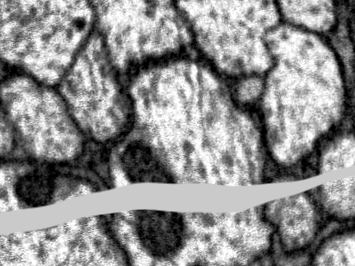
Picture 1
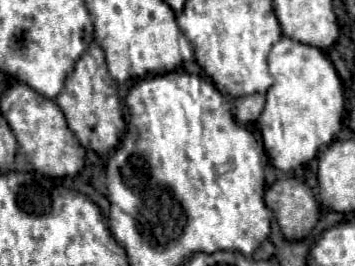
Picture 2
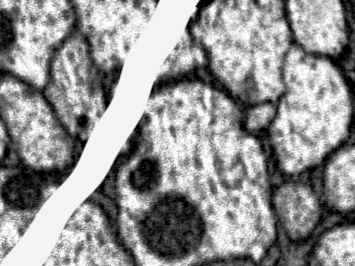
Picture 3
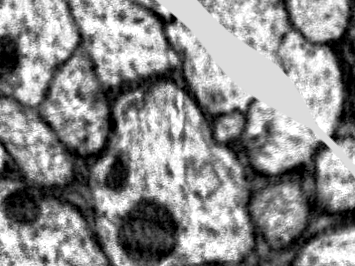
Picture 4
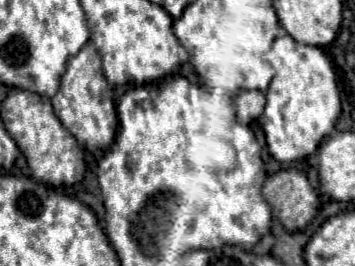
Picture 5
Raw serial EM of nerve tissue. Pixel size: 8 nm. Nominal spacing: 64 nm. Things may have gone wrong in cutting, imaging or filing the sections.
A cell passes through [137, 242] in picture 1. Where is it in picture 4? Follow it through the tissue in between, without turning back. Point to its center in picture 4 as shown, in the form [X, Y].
[165, 195]

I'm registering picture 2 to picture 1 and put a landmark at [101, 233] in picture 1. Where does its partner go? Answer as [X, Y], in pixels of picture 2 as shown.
[101, 227]

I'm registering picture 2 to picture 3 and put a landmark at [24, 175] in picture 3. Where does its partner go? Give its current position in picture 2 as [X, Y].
[34, 181]

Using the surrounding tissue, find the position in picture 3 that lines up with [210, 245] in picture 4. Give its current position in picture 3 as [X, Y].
[238, 239]

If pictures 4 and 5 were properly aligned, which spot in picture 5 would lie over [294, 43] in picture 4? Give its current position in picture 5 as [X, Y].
[286, 46]

